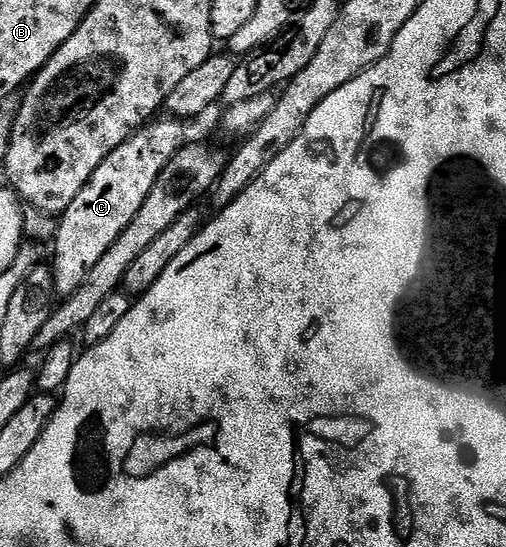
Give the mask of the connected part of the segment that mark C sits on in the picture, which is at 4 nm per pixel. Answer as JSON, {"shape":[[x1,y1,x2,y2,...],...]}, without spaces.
{"shape":[[173,117,165,118,145,124,135,131,128,141,124,141,124,145,117,147,100,165,100,169,92,173,84,189,76,193,76,201,72,201,72,205,68,205,68,209,62,212,57,220,59,223,54,231,54,263,52,262,55,296,65,297,76,293,76,289,80,289,80,285,88,277,88,269,94,268,99,263,100,257,104,257,104,253,112,249,116,237,120,237,124,229,128,229,132,217,140,213,140,205,144,205,148,193,152,193,152,185,160,177,168,161,172,161,174,154,187,142,188,136,182,128,185,126]]}

